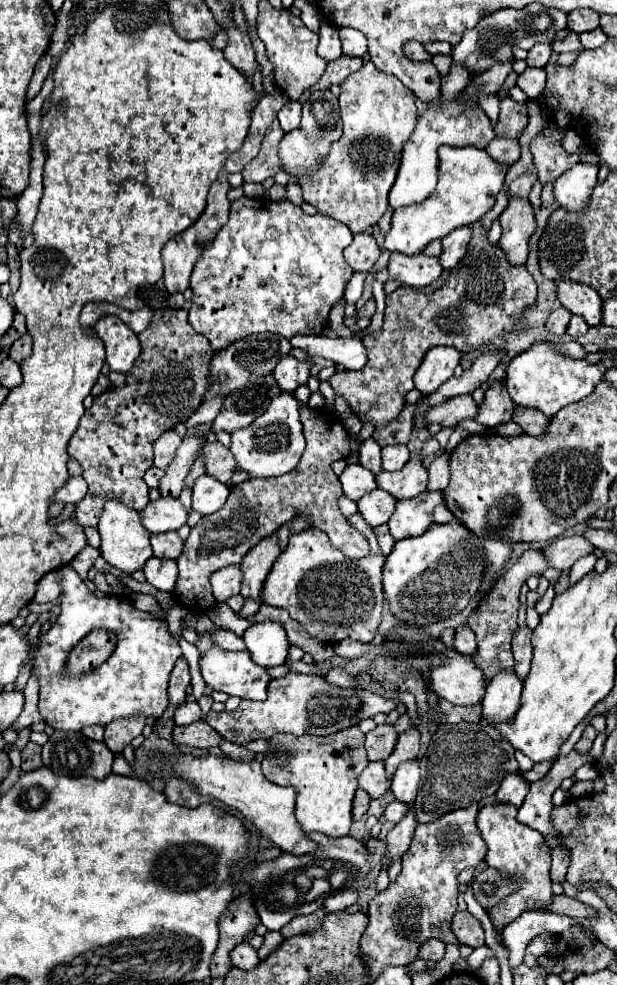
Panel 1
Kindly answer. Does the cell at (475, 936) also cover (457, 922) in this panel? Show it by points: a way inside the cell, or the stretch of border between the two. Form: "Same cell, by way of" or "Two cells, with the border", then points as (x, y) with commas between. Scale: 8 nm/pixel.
Same cell, by way of (458, 922)

